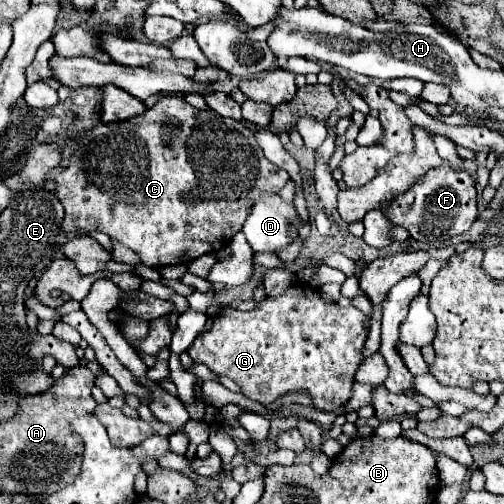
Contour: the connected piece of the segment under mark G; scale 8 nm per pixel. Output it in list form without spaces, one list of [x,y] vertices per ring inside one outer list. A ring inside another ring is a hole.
[[[304,283],[290,285],[278,297],[266,297],[260,305],[248,313],[240,309],[224,309],[214,317],[212,329],[202,337],[196,337],[188,349],[188,355],[196,363],[204,363],[210,371],[230,377],[246,397],[270,405],[288,393],[308,393],[312,407],[320,411],[332,411],[352,397],[354,373],[362,361],[362,349],[368,337],[368,317],[354,305],[342,307],[322,299],[318,289]]]

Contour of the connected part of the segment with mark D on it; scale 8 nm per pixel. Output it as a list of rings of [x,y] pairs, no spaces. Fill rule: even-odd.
[[[266,193],[260,199],[256,199],[256,203],[248,209],[248,217],[242,225],[242,231],[256,253],[258,251],[278,253],[280,249],[284,249],[288,243],[292,243],[298,237],[296,221],[298,221],[298,213],[290,201],[284,201],[278,193]]]

